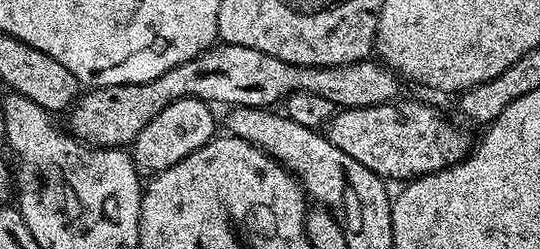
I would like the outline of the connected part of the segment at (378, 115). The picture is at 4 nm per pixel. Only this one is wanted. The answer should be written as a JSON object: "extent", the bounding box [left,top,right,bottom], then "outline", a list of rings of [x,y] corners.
{"extent":[325,99,464,181],"outline":[[[402,99],[372,107],[344,107],[336,110],[335,116],[325,128],[327,139],[333,141],[337,149],[345,149],[353,161],[361,161],[365,169],[377,173],[384,180],[410,181],[420,179],[423,175],[432,175],[434,171],[439,171],[439,147],[443,147],[447,155],[459,155],[459,151],[464,151],[464,132],[455,128],[437,108],[427,103],[418,103],[415,99]]]}

